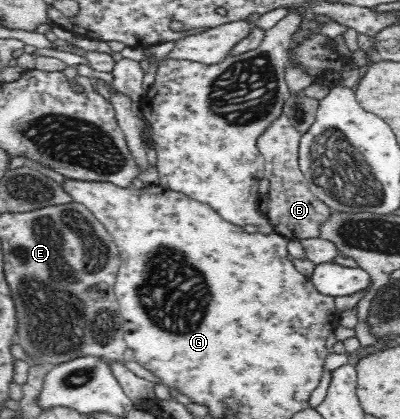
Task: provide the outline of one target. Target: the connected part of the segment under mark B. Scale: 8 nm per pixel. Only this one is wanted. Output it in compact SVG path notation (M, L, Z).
M283 114L276 117L257 137L257 148L265 161L265 177L271 182L266 217L275 232L290 240L317 237L319 224L327 221L332 212L332 209L311 192L312 187L300 169L298 151L301 137L302 133Z

